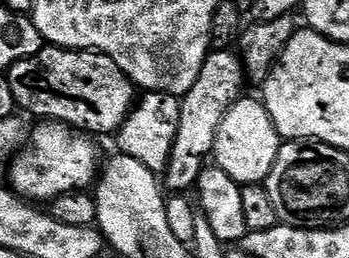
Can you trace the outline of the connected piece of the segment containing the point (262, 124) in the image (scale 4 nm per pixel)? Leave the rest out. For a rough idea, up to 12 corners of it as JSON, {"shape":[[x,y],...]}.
{"shape":[[242,97],[211,159],[239,184],[264,184],[282,142],[264,102]]}

